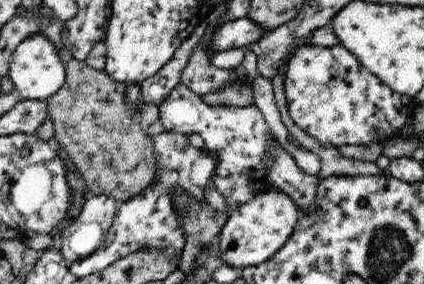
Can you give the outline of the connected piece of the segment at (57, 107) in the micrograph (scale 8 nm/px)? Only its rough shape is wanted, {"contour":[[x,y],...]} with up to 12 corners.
{"contour":[[61,53],[53,138],[89,194],[157,184],[129,83]]}

